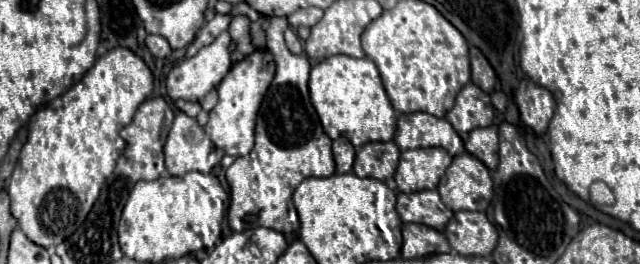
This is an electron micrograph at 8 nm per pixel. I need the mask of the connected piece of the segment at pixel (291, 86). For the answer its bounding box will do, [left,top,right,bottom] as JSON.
[228,17,336,235]

